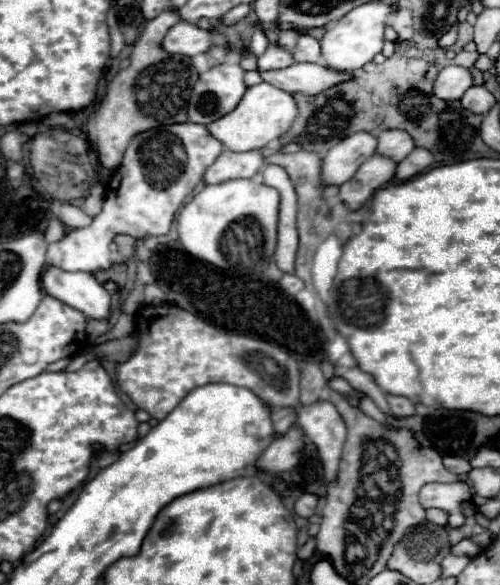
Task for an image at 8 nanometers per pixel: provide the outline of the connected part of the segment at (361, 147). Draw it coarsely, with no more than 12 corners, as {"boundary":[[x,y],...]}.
{"boundary":[[365,131],[341,139],[323,155],[323,183],[341,185],[375,155]]}

